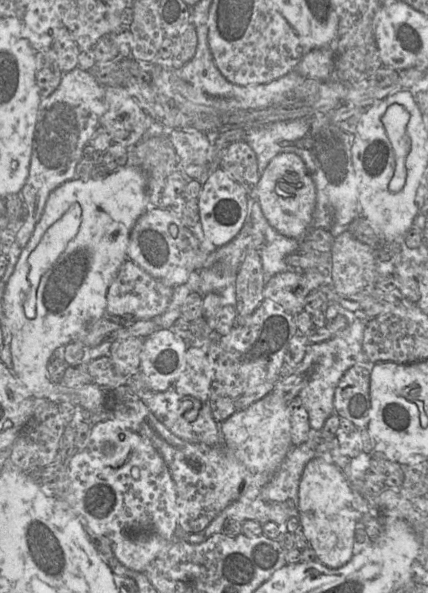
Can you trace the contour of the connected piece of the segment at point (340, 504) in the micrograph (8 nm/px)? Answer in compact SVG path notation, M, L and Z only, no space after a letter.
M316 456L306 464L299 485L298 517L303 532L322 564L337 569L350 561L354 555L359 511L347 480L329 459Z

